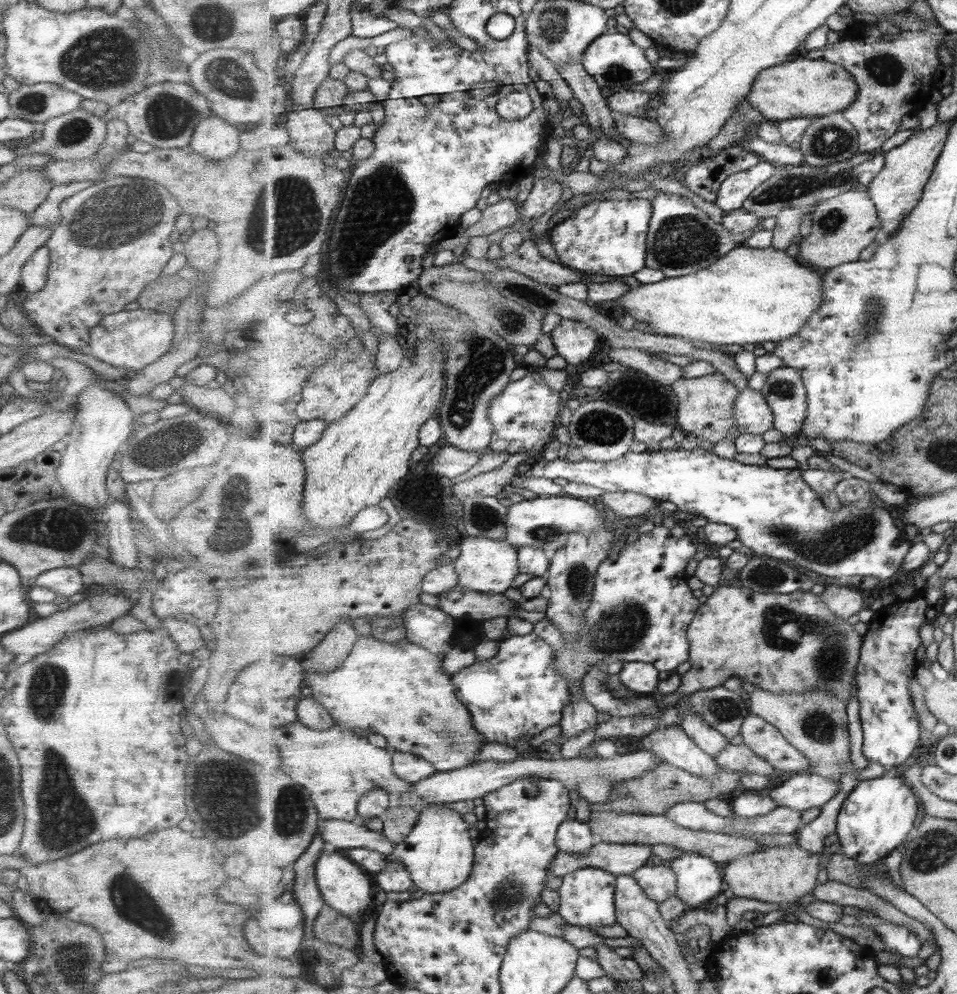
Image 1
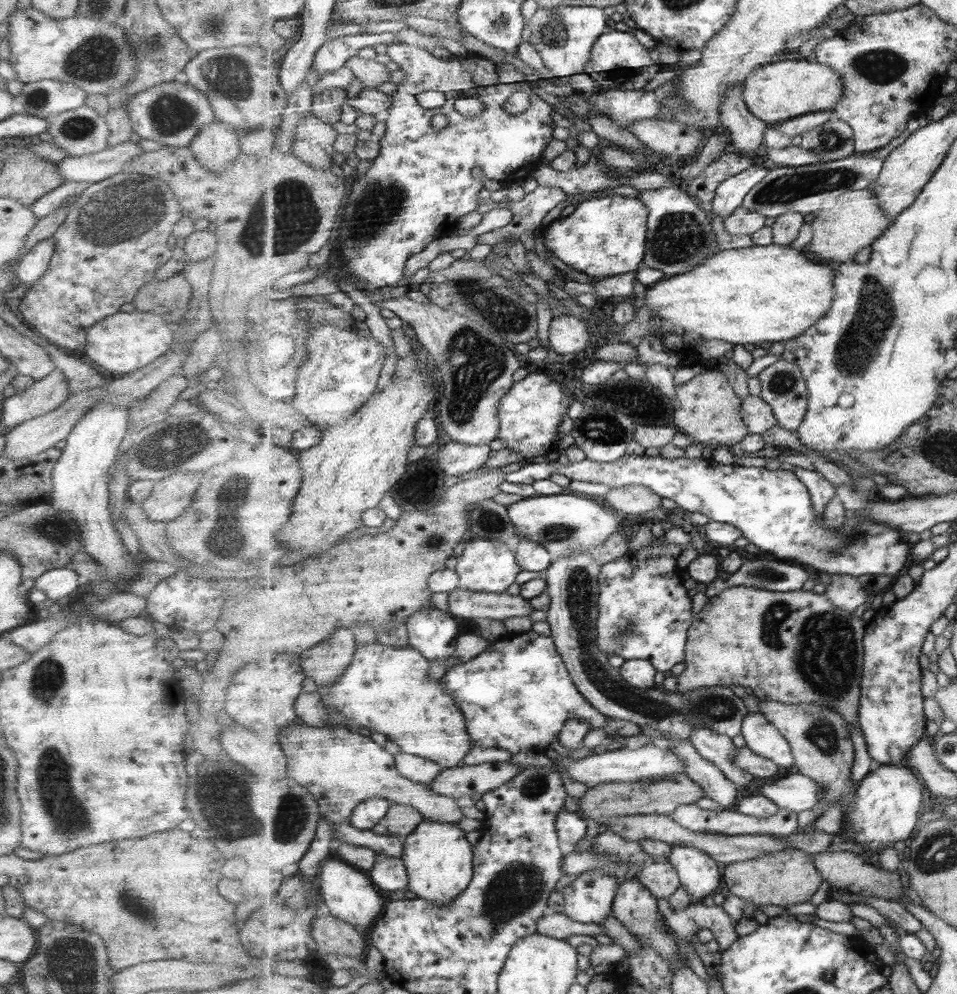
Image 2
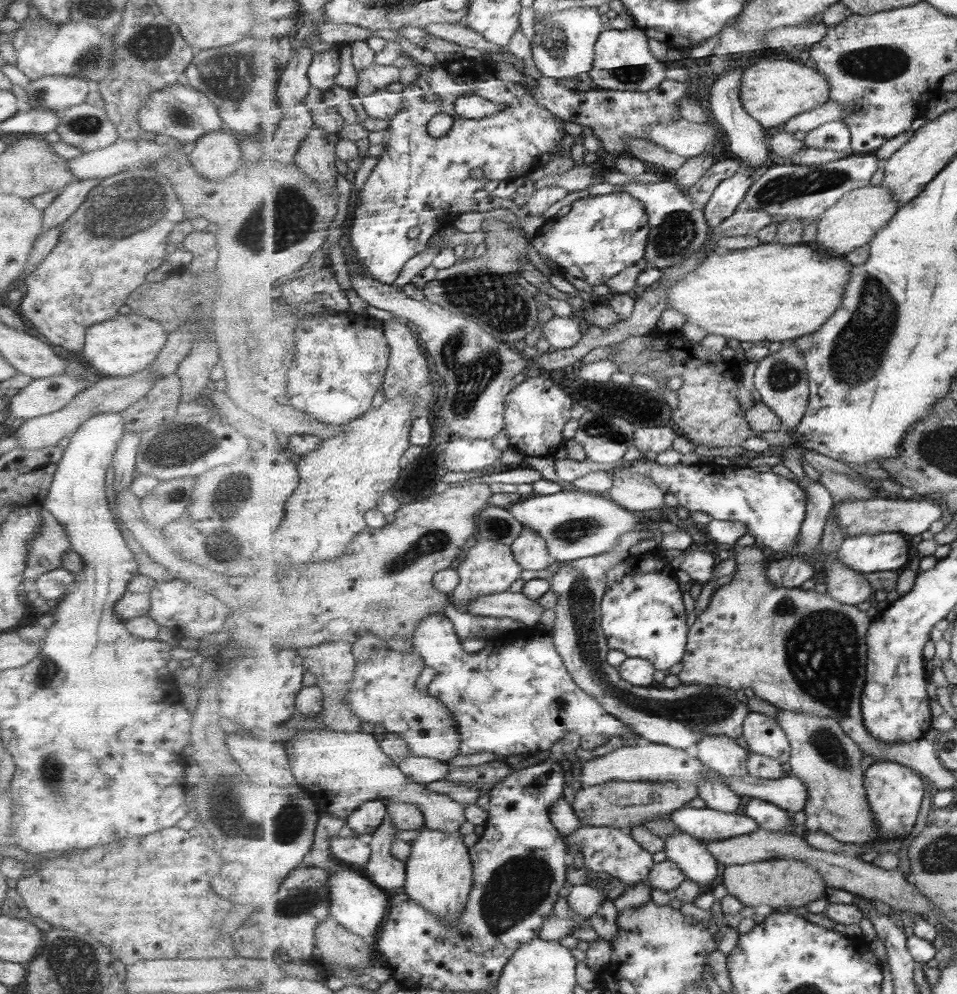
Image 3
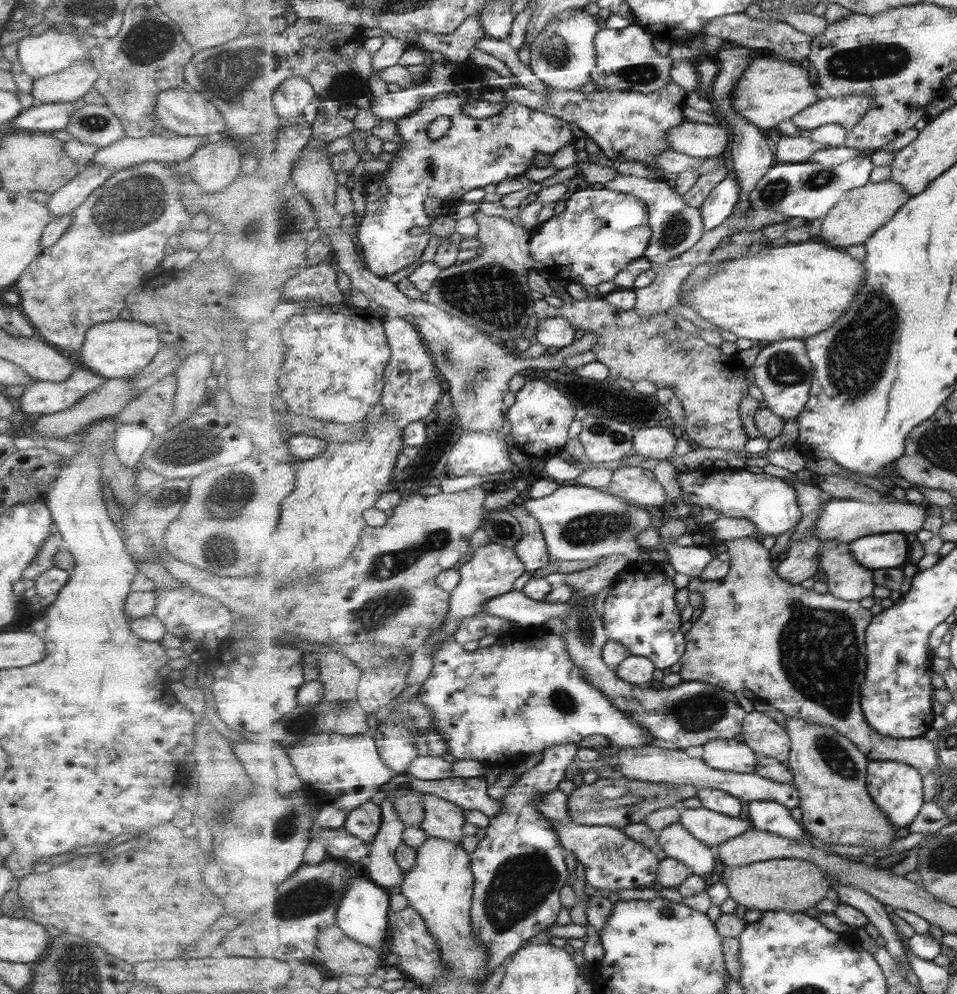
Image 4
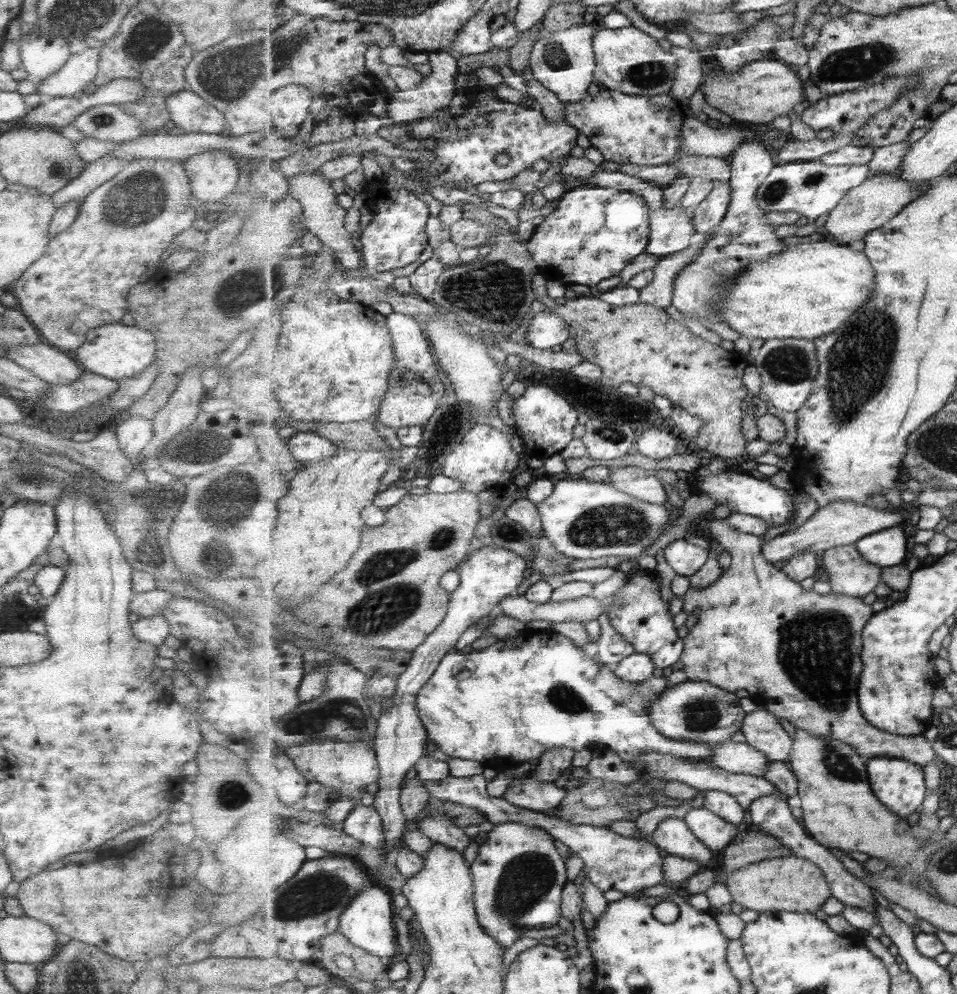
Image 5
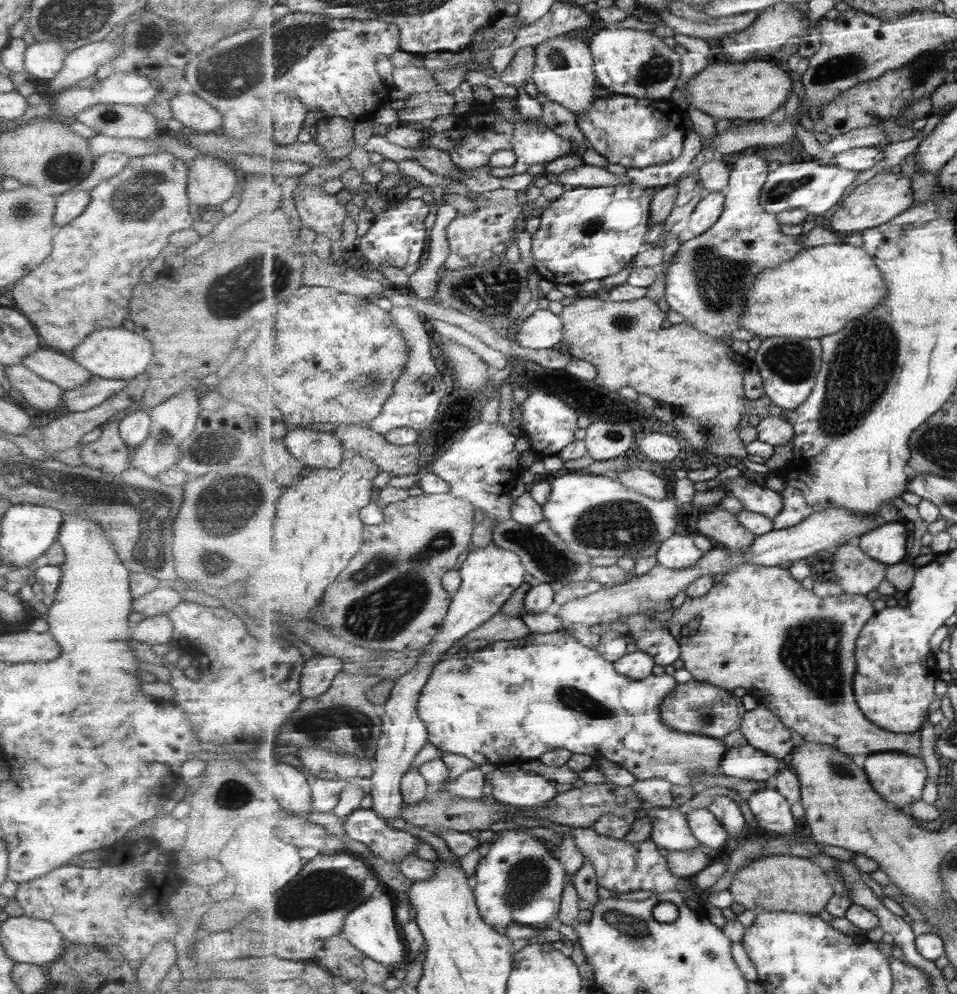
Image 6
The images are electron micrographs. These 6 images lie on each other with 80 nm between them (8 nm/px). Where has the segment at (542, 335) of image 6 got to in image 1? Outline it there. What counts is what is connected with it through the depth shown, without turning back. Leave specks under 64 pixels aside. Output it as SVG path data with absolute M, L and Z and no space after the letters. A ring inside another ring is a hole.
M561 319L550 332L559 356L576 365L589 360L597 352L600 334L583 321Z

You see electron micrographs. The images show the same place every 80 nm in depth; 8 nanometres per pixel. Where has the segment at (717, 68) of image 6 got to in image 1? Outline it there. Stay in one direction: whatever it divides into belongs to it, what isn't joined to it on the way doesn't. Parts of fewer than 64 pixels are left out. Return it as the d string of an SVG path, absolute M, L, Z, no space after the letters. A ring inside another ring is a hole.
M797 58L769 68L755 80L747 102L755 107L766 121L781 122L797 118L821 118L833 112L844 113L859 98L859 85L853 74L832 61Z

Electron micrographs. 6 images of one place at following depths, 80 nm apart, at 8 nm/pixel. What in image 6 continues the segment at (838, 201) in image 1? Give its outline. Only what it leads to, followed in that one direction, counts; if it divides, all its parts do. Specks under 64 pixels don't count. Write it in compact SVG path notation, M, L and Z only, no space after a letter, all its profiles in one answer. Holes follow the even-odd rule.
M901 175L901 178L891 184L869 180L869 182L854 188L829 218L827 225L840 236L851 234L853 231L862 233L868 228L875 228L891 222L896 216L911 209L913 205L914 190L909 178Z

